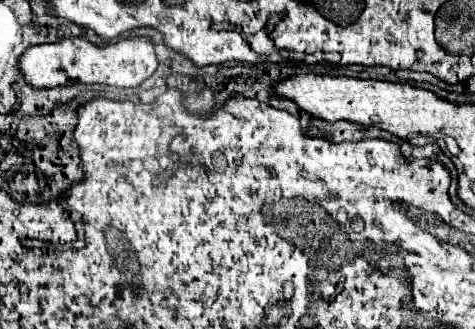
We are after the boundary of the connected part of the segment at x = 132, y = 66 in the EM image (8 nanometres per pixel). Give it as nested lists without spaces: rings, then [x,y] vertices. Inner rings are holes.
[[[64,38],[56,44],[40,44],[28,48],[20,60],[18,70],[24,74],[26,84],[36,90],[56,88],[68,84],[108,84],[118,88],[140,86],[154,74],[158,66],[150,38],[126,38],[110,46],[94,46],[86,38]]]

